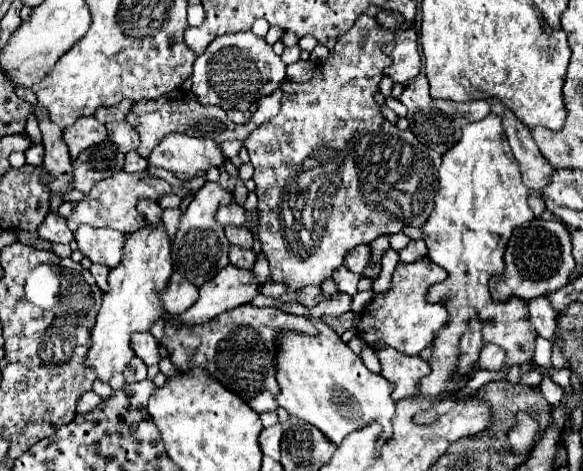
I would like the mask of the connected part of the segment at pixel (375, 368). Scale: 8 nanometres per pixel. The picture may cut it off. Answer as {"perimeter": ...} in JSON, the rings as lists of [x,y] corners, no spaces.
{"perimeter":[[[366,347],[364,351],[362,351],[362,361],[364,361],[364,365],[372,371],[372,373],[382,373],[382,367],[380,367],[380,361],[378,361],[378,357],[376,357],[376,353],[374,353],[374,349],[370,349],[370,347]]]}

